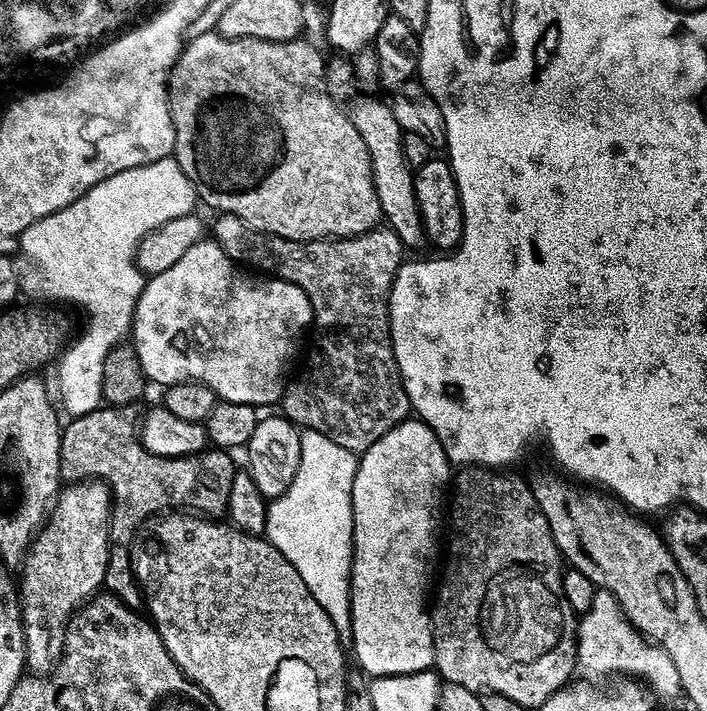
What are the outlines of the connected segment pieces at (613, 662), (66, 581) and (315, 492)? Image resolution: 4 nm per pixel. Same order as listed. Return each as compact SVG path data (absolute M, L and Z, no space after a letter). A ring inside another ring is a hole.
M597 589L593 593L592 605L577 621L576 654L579 669L586 674L592 674L594 670L612 670L614 674L646 676L654 684L679 685L678 670L670 654L660 645L651 644L618 611L619 604L609 591Z
M69 483L61 487L42 527L30 541L30 551L22 560L22 615L29 673L51 673L62 655L66 625L89 598L101 591L100 583L108 572L108 515L112 504L114 497L103 483Z
M303 429L300 434L300 461L294 474L294 482L281 496L275 497L268 506L266 539L279 550L298 570L302 582L310 594L326 610L334 622L341 644L352 643L352 487L358 463L357 453L338 446L326 434L318 430Z

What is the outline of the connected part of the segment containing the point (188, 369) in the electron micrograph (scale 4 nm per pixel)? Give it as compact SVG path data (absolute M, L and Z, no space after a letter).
M205 238L199 240L194 246L190 246L190 250L186 250L186 254L182 254L182 258L178 258L178 262L174 262L174 266L170 266L170 270L166 270L162 274L151 277L145 283L140 301L136 304L136 313L132 316L132 326L130 329L130 340L136 349L136 357L142 366L145 377L149 381L152 380L159 386L167 386L170 384L180 384L183 380L194 380L197 384L205 384L216 391L220 400L229 400L230 402L242 402L243 404L254 404L263 406L263 404L272 404L281 399L284 395L286 387L286 379L284 380L284 367L288 364L292 352L296 352L300 348L300 339L304 336L304 331L313 327L312 303L307 294L301 288L294 286L289 280L279 278L271 278L272 280L263 280L263 275L252 274L256 276L247 276L245 269L237 264L235 260L231 260L222 250L222 246L216 243L215 239Z

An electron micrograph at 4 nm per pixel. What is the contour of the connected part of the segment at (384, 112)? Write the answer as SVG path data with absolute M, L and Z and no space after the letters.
M360 94L352 100L350 115L354 126L358 126L358 134L362 134L362 142L366 142L366 150L370 154L370 166L374 178L374 188L380 203L380 215L387 227L404 243L405 249L425 247L424 223L418 210L418 198L414 194L414 168L404 157L402 131L396 109L391 103L372 96L376 94Z

